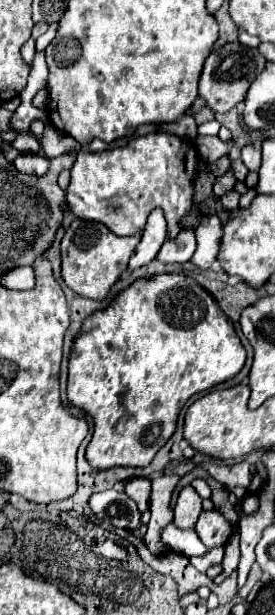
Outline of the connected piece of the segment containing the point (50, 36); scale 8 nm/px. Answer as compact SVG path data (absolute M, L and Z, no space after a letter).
M55 22L54 24L50 24L47 32L40 36L38 40L36 40L36 50L44 51L50 42L54 39L56 35L56 30L58 28L59 22Z

